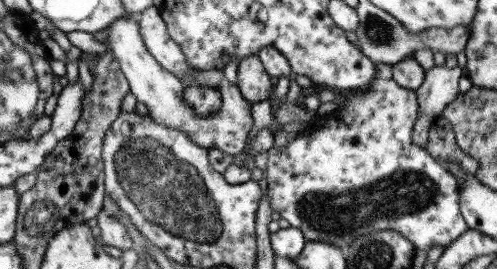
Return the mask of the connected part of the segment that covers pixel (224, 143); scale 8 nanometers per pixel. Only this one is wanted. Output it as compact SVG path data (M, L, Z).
M116 19L106 27L106 38L108 49L113 52L115 60L119 66L125 80L127 81L129 92L136 98L136 102L141 102L147 109L147 115L165 127L179 129L187 135L197 146L207 150L219 149L225 154L235 155L242 152L247 143L247 133L251 131L253 119L251 118L251 103L245 100L236 85L229 83L222 76L216 88L221 94L221 106L213 116L199 116L191 106L187 106L181 97L185 86L180 79L171 73L163 70L159 63L147 53L143 45L142 35L139 33L137 21Z

